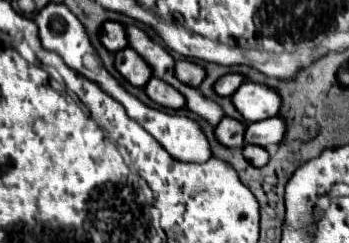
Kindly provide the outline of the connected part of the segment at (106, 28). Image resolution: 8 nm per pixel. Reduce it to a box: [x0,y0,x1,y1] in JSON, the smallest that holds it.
[100,21,128,51]

